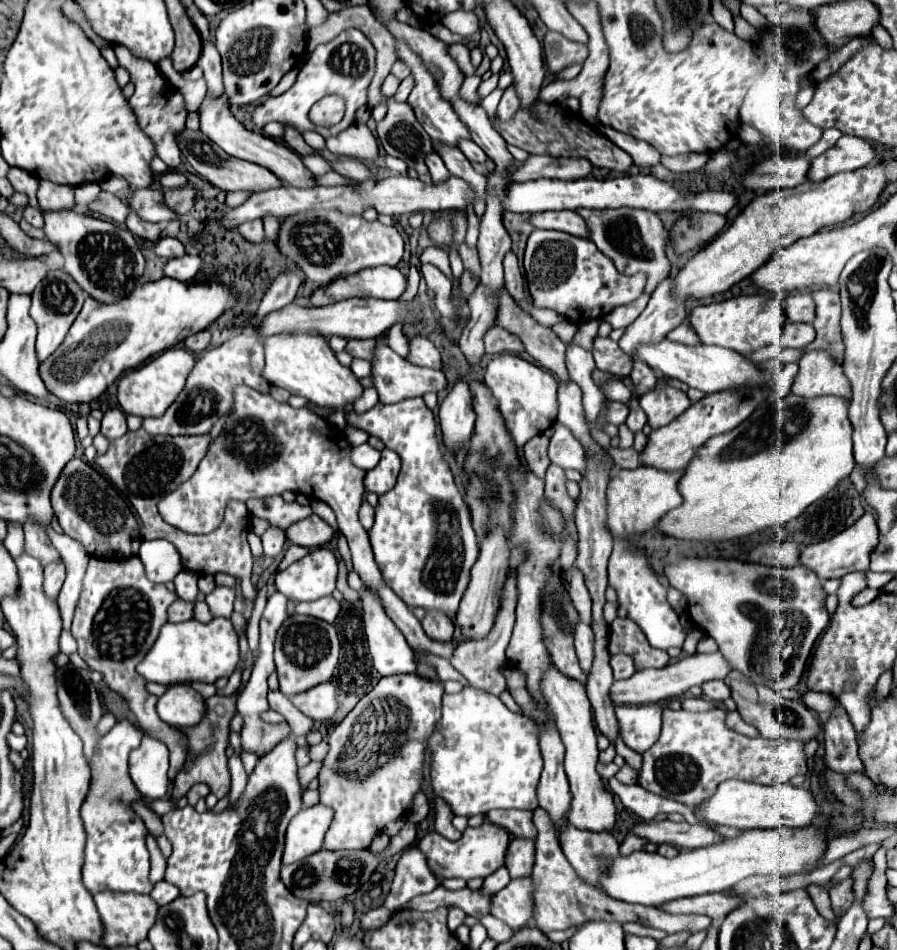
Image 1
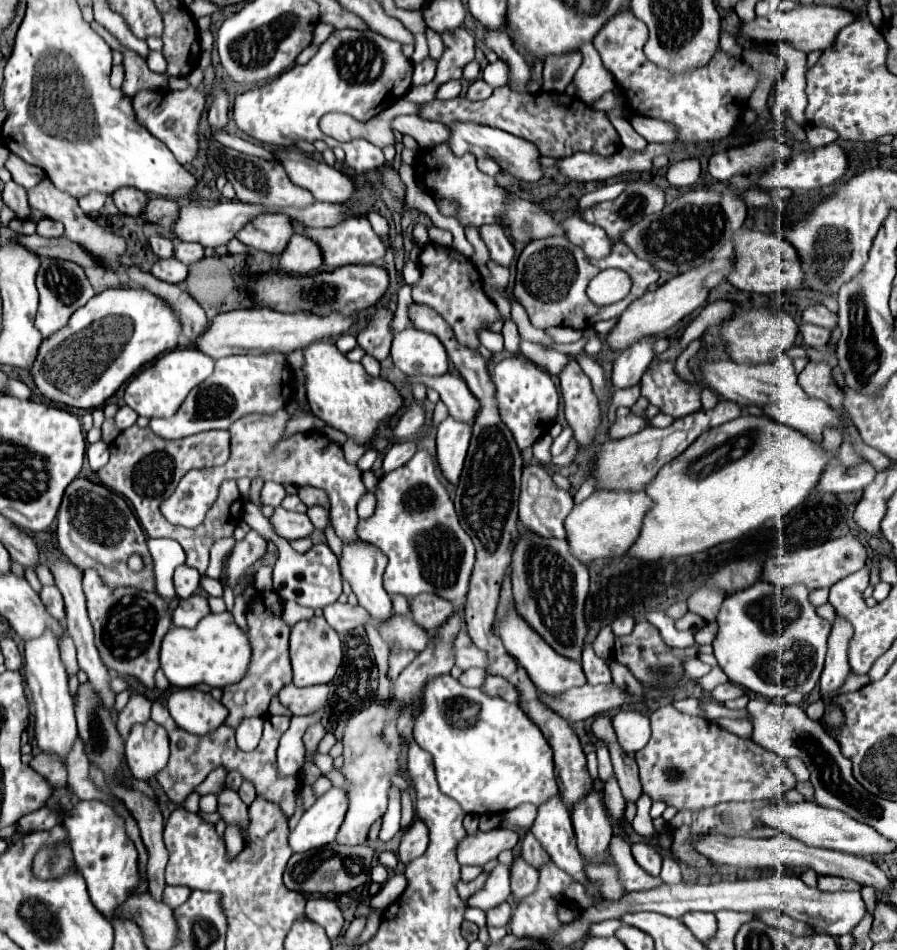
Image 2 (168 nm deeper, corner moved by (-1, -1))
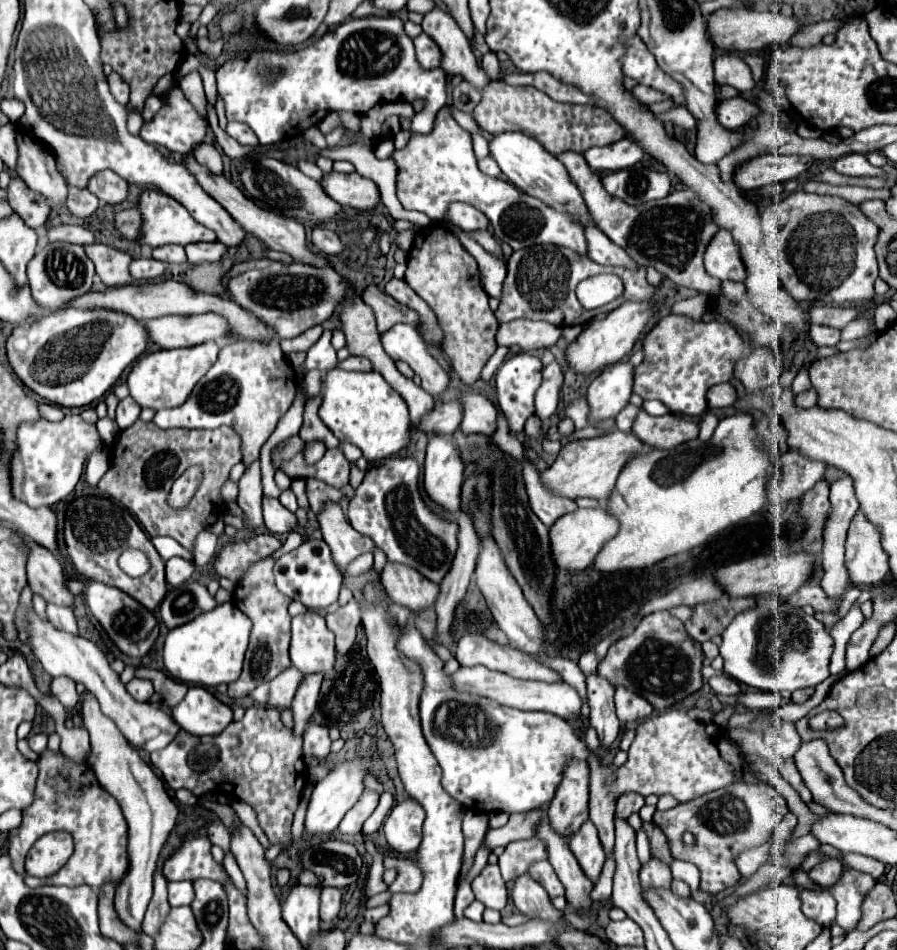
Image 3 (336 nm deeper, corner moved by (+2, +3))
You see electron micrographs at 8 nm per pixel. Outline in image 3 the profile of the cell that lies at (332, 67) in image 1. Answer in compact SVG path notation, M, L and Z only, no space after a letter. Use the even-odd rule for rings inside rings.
M367 16L359 20L347 20L339 24L335 30L327 32L313 46L299 52L283 52L283 50L265 50L255 48L247 58L231 58L223 66L215 70L217 90L225 104L227 120L247 124L259 138L261 144L273 144L283 138L291 138L303 134L309 126L319 124L327 112L333 110L349 110L363 114L375 104L383 102L413 102L423 100L425 106L417 113L411 122L411 132L427 134L433 129L435 114L445 106L445 72L441 68L425 70L413 50L413 40L403 30L403 20L397 16L381 18ZM267 68L283 68L283 74L269 86L263 78Z

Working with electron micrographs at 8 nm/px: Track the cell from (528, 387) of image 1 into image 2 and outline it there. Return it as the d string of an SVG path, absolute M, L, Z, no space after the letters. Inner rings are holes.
M512 356L504 358L494 368L494 384L496 384L496 398L500 404L500 418L512 432L520 450L532 446L538 438L542 438L550 424L558 414L558 390L552 376L546 370L540 370L526 358Z

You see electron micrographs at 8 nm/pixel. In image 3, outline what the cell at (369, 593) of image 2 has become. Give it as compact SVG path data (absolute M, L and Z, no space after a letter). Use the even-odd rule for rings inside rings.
M325 502L325 506L317 514L317 520L319 520L321 532L323 532L323 540L331 548L331 554L333 554L337 566L343 570L343 574L345 574L347 564L353 558L357 558L365 552L373 552L373 546L375 546L373 540L359 534L357 530L353 530L353 526L345 518L345 514L337 502Z

